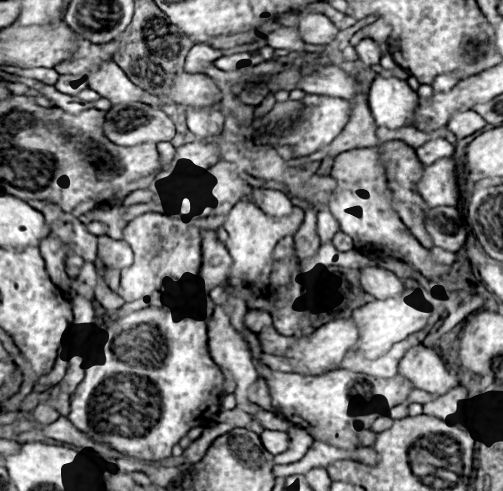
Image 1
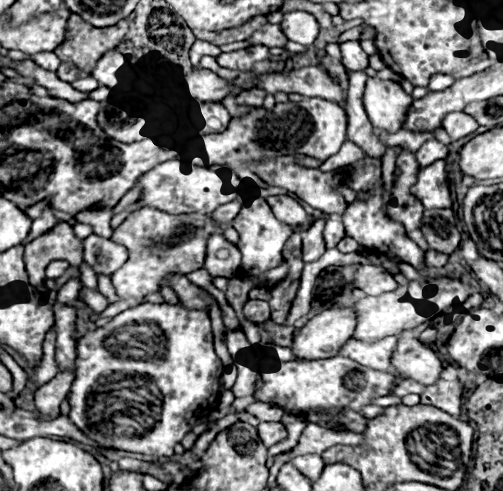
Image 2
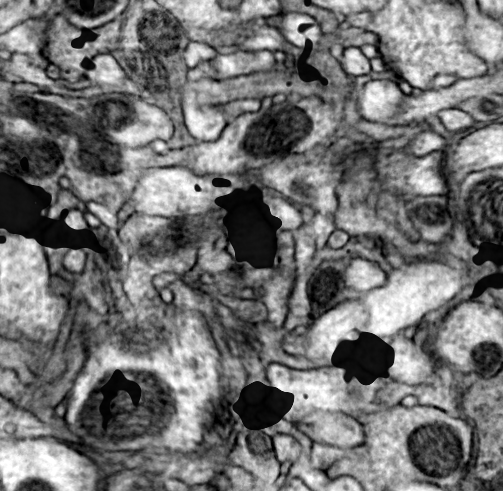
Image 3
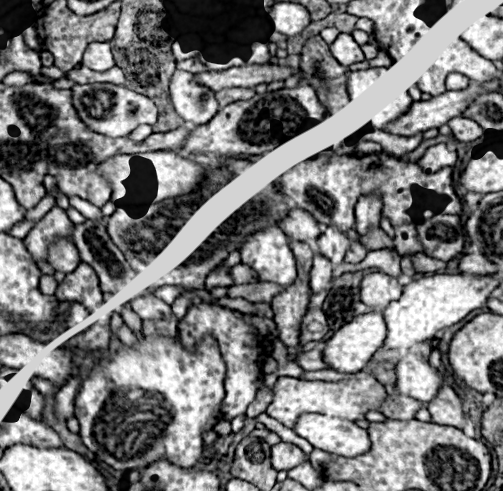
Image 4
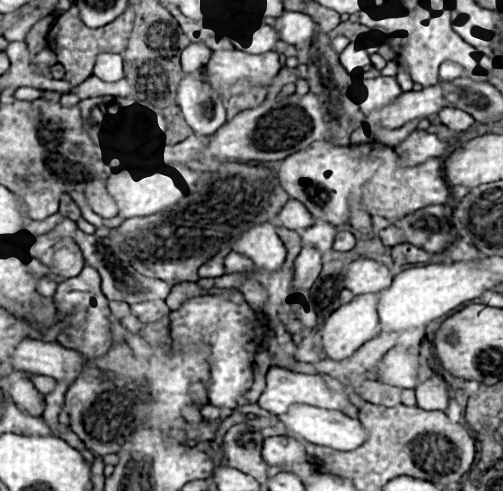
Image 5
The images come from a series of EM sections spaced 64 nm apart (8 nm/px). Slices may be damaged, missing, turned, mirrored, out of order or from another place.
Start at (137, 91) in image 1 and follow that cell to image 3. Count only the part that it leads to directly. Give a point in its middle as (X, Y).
(106, 72)

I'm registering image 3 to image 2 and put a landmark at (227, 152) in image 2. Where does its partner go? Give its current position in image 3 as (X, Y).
(220, 161)

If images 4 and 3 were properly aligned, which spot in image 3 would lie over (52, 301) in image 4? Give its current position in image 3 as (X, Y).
(58, 304)

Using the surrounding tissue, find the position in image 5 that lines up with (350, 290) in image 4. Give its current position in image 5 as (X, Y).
(338, 277)

